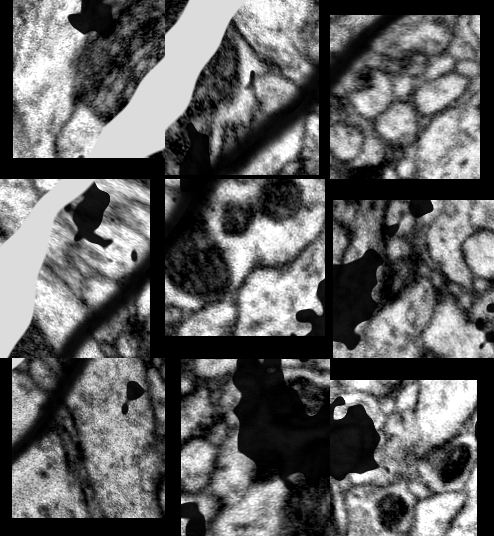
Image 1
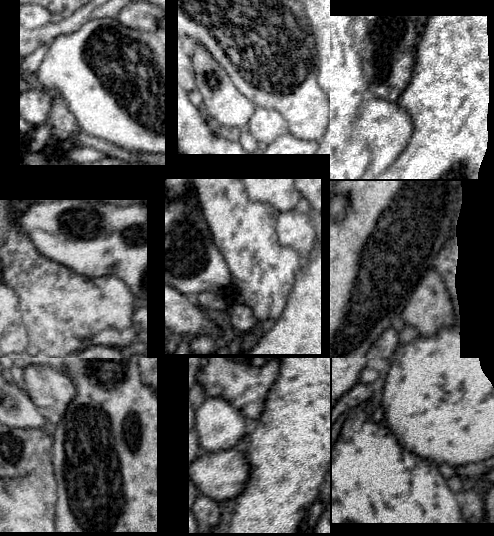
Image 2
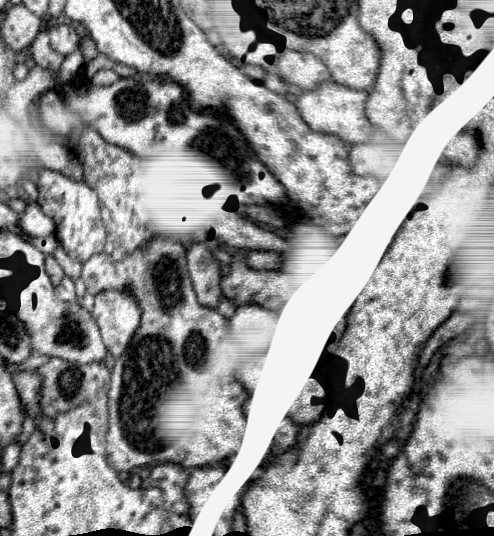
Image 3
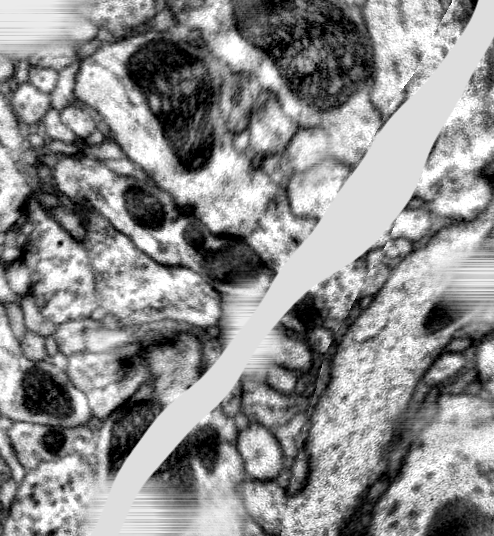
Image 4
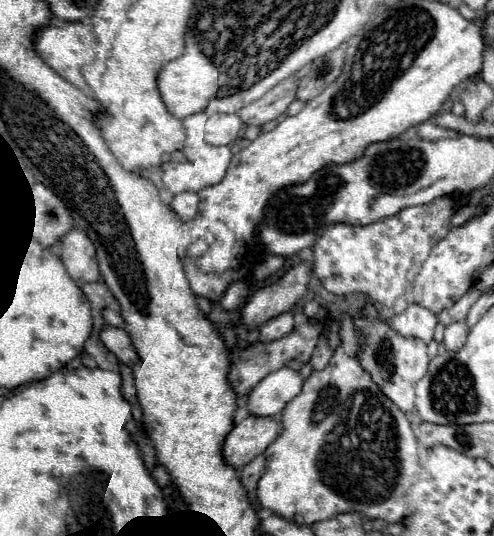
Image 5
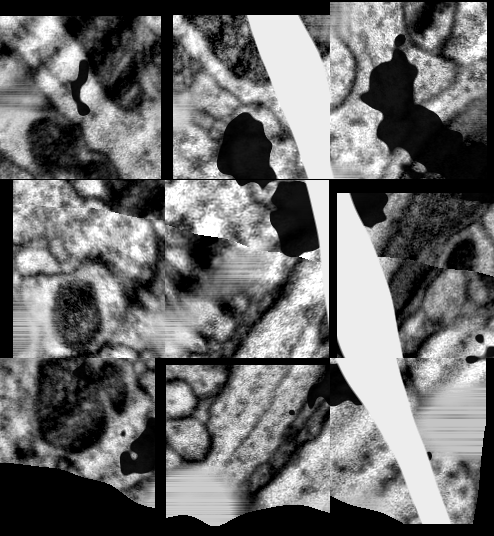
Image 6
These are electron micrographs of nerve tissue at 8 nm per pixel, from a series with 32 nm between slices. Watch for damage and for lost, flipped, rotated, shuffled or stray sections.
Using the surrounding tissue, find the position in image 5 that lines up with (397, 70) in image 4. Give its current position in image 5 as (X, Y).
(159, 15)

